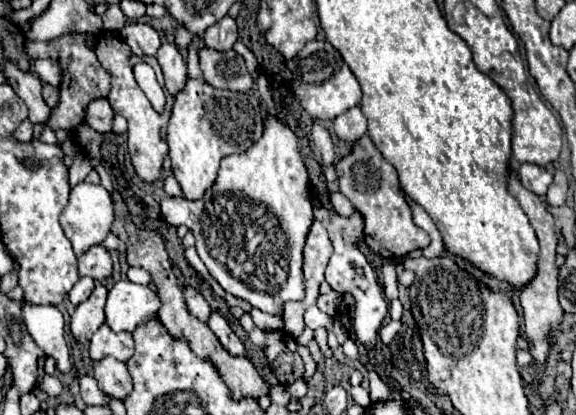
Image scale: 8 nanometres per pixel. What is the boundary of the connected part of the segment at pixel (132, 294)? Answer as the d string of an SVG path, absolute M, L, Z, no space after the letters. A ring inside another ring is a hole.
M118 280L108 292L106 322L114 332L132 332L136 324L156 316L160 298L148 286L134 284L130 280Z

